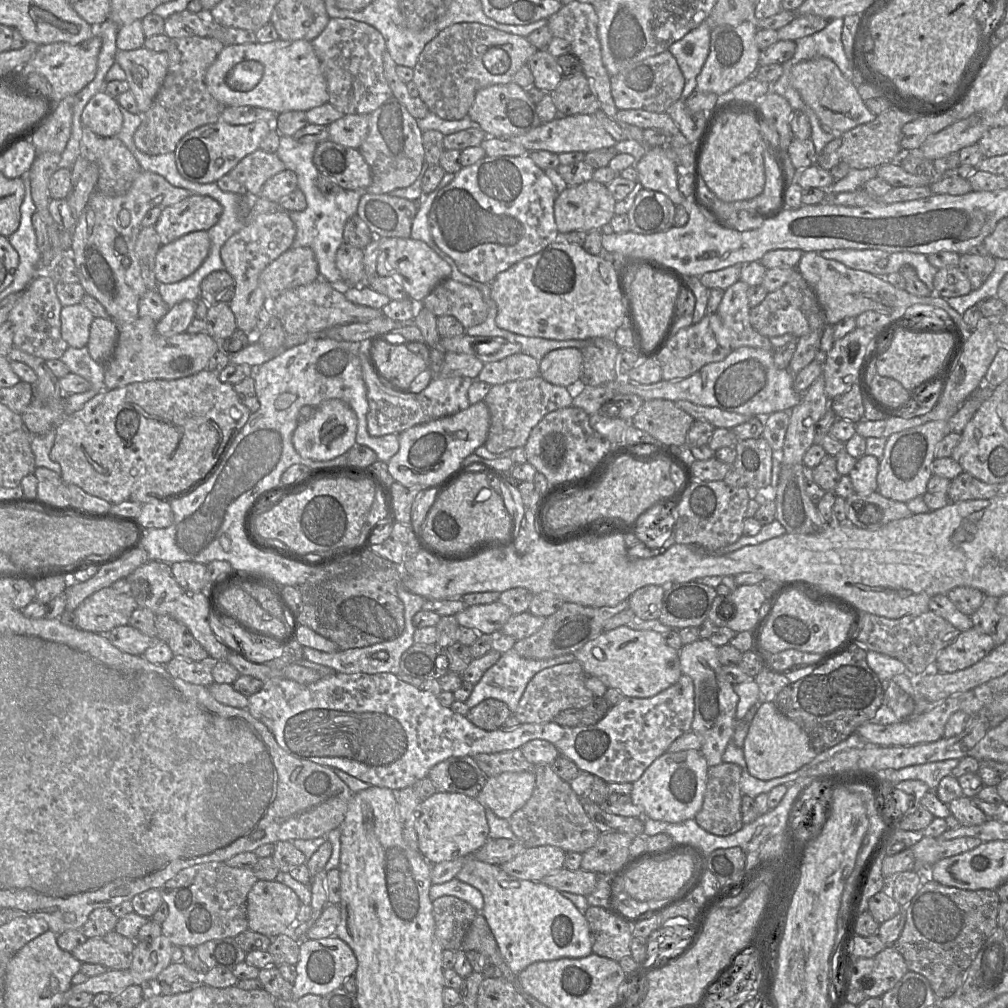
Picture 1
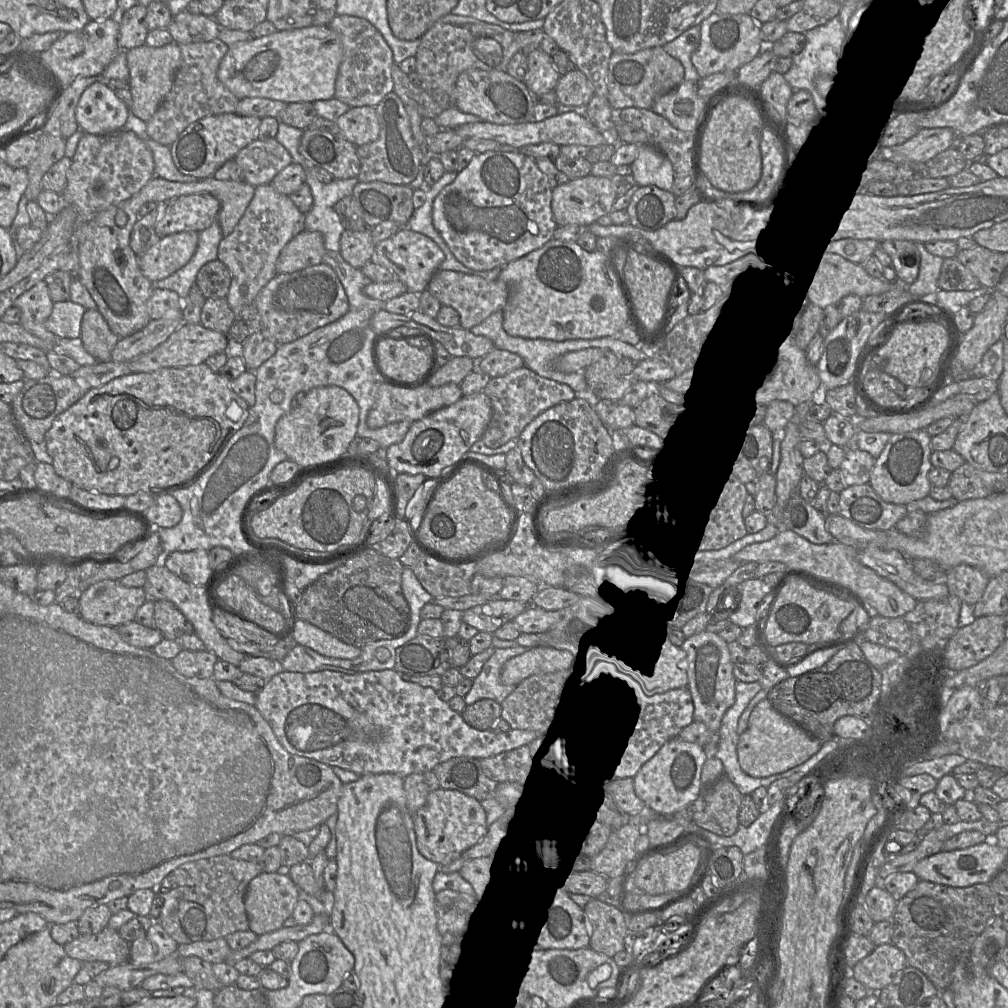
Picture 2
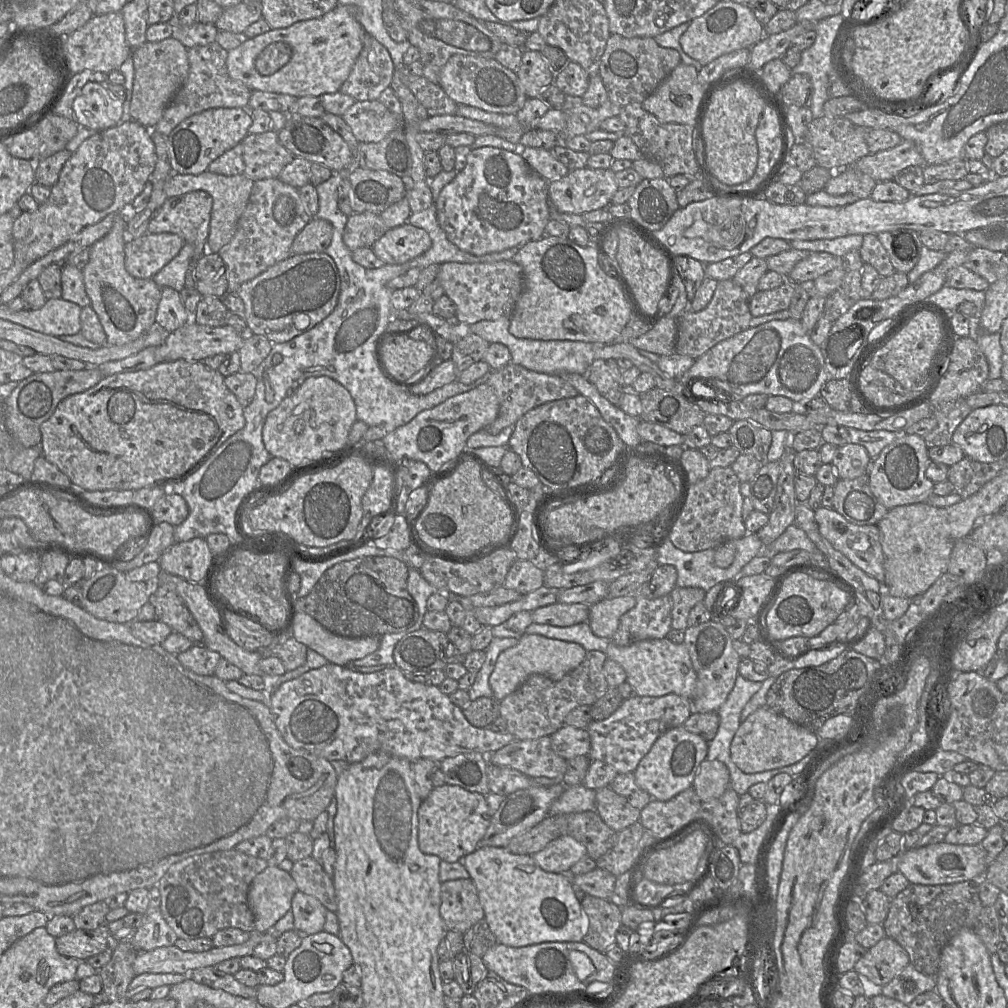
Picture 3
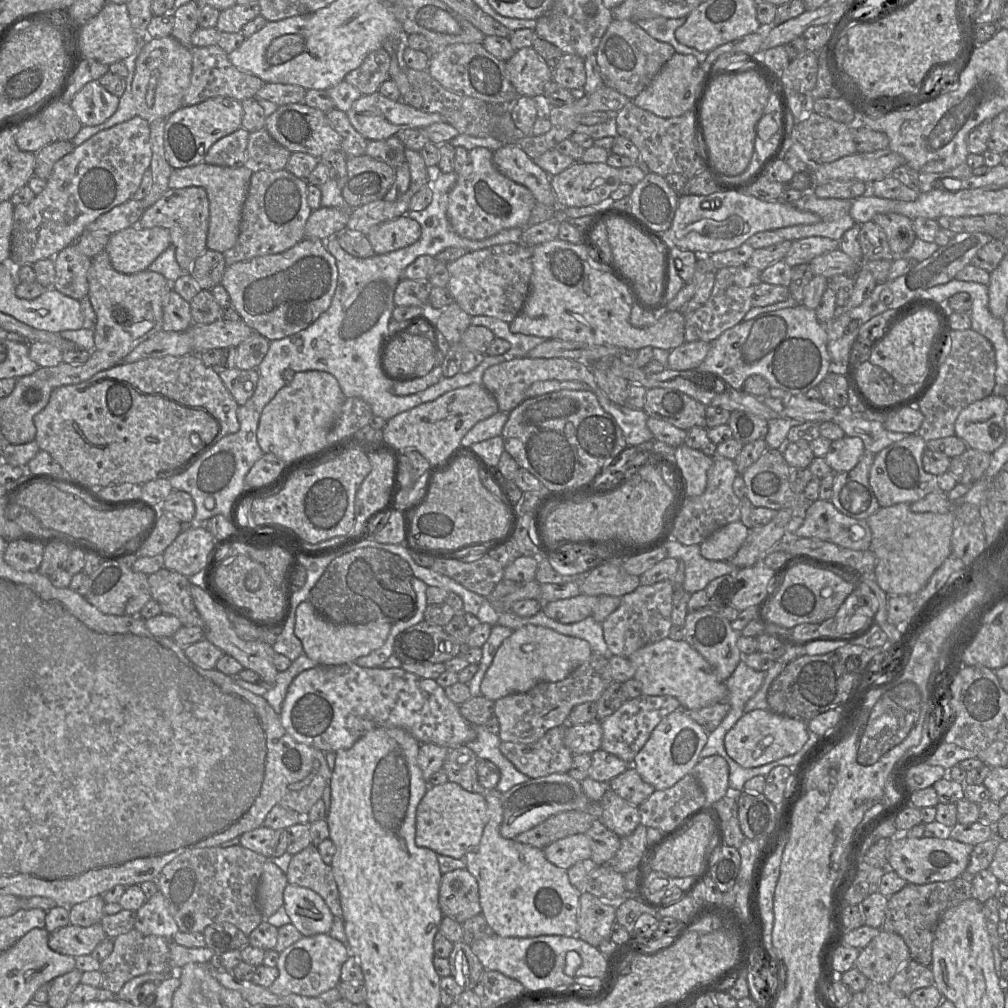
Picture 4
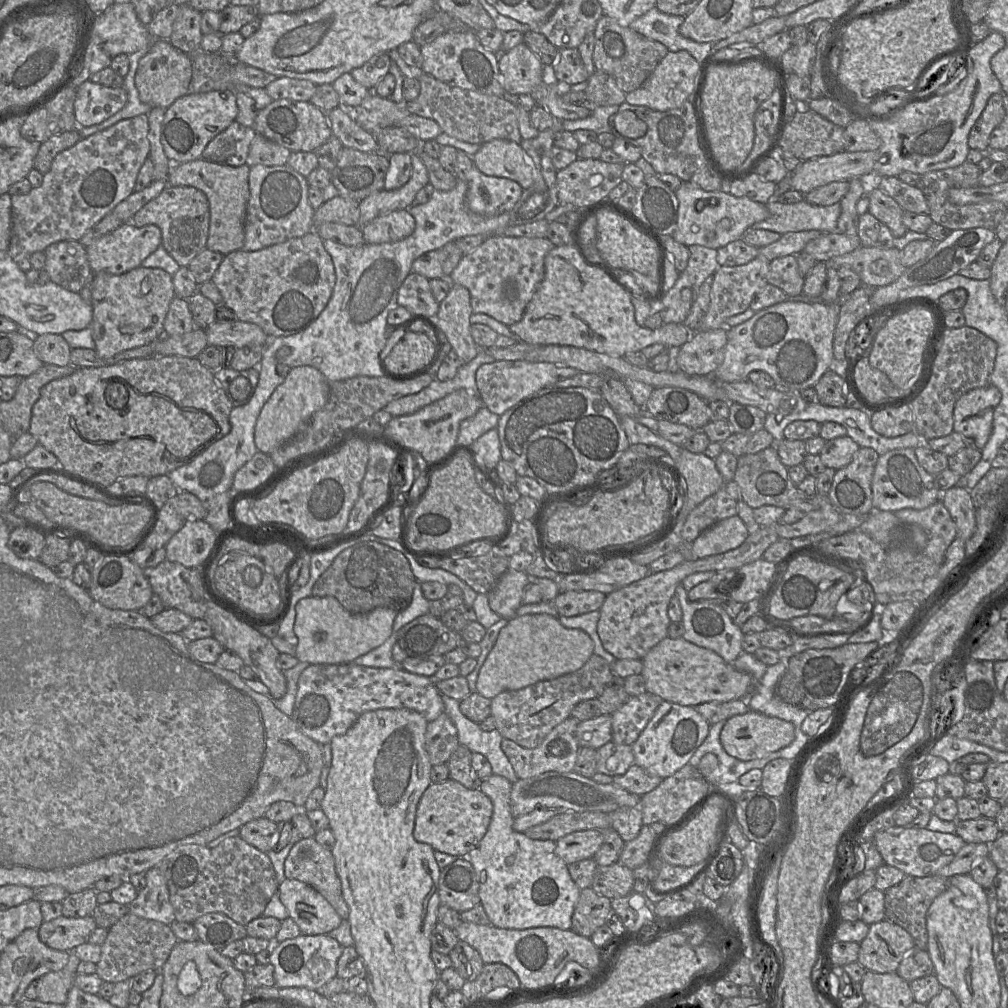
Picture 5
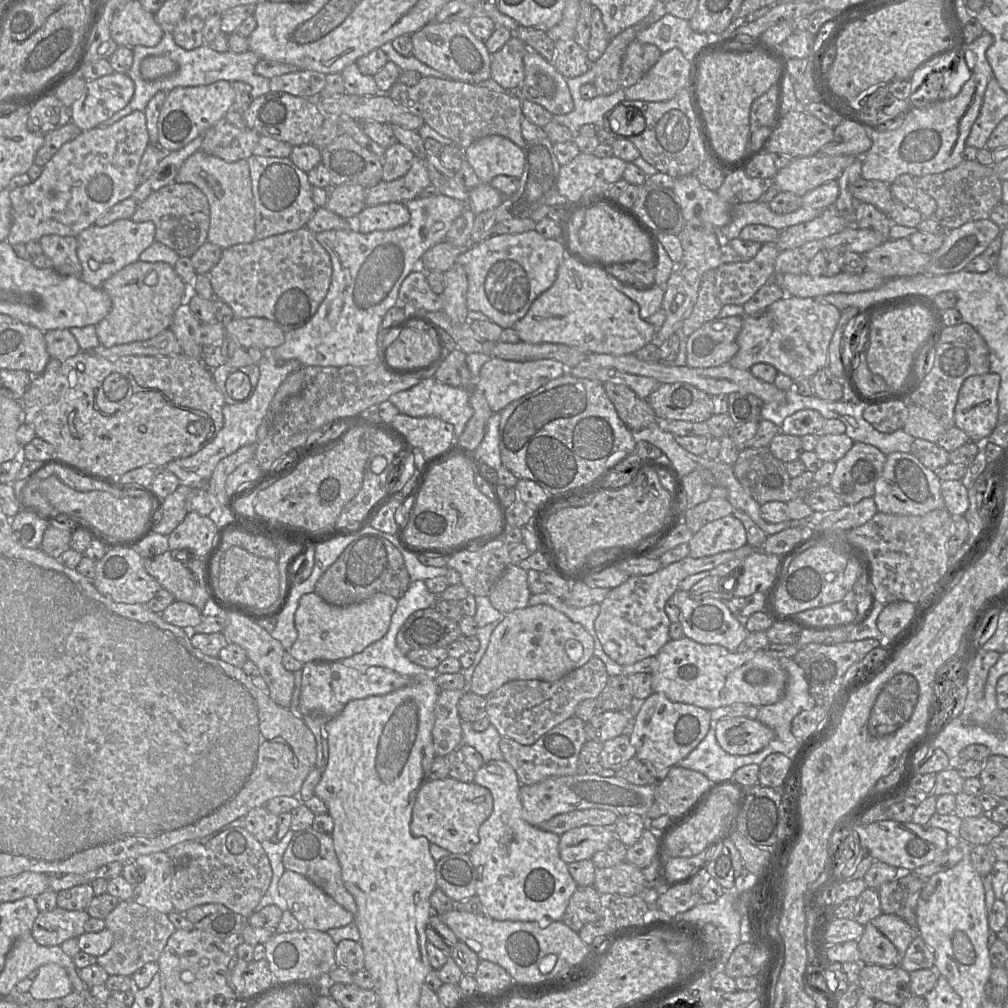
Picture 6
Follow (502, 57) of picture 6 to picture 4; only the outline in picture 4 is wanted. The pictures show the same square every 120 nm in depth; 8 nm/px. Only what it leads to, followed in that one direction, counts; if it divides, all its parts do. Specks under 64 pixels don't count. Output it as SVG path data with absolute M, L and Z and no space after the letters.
M531 47L515 51L505 67L518 96L539 97L552 81L553 70Z

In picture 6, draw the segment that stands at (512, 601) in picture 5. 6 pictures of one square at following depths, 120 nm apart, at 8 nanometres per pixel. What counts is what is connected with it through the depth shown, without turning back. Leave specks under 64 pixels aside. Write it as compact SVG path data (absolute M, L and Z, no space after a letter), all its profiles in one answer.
M511 563L492 587L488 598L496 610L507 614L515 609L527 607L531 595L527 571Z

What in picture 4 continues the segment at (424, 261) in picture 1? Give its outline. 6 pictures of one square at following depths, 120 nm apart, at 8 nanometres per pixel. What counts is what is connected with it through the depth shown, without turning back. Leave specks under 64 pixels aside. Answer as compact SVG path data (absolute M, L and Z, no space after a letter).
M407 215L373 226L366 237L375 254L386 254L419 240L421 227Z

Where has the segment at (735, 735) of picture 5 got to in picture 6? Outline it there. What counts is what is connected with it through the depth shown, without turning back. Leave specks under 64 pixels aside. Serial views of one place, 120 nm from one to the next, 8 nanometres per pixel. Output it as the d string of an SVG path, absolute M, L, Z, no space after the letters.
M723 718L715 727L716 739L724 751L732 755L758 752L774 738L774 731L758 719Z

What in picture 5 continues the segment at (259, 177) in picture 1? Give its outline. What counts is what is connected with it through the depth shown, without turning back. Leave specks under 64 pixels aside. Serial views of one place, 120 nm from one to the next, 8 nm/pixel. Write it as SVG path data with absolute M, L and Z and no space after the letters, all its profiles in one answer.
M257 134L250 144L246 164L252 167L257 164L265 166L279 166L287 164L291 151L271 141L261 134Z

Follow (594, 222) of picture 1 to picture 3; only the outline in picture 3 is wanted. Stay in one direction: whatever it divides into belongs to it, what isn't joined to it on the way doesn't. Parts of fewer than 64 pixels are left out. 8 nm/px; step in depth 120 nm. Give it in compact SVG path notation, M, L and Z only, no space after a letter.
M588 167L571 170L558 180L548 182L548 197L558 211L583 215L606 209L619 189L610 169Z

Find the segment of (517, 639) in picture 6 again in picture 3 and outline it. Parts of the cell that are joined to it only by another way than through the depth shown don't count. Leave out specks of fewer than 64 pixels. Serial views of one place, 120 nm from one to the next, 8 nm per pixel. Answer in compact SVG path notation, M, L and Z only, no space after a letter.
M522 634L516 645L502 651L489 676L493 698L501 701L514 692L528 677L540 674L553 681L560 681L584 660L586 650L578 643L548 638L539 634Z

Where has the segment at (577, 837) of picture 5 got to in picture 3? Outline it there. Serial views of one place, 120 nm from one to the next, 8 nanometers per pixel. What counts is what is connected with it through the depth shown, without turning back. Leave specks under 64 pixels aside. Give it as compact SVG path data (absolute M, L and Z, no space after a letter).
M561 835L532 857L544 871L569 874L570 868L586 855L587 849L582 843L569 835Z

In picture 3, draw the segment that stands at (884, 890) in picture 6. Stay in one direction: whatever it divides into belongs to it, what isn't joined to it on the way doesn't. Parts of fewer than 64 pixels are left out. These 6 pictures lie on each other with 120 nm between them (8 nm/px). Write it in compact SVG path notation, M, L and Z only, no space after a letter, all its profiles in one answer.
M978 879L954 884L909 884L891 898L883 927L885 935L899 943L907 952L910 964L928 976L935 977L944 946L962 928L975 928L983 909L979 898Z

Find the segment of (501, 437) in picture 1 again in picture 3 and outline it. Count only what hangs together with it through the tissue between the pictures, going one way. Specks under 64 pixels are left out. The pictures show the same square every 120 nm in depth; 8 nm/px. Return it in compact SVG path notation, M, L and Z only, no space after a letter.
M513 363L492 371L487 384L494 390L500 404L497 418L485 428L492 435L499 434L508 426L514 426L525 413L541 404L563 398L573 398L579 394L577 389L558 375L538 373Z

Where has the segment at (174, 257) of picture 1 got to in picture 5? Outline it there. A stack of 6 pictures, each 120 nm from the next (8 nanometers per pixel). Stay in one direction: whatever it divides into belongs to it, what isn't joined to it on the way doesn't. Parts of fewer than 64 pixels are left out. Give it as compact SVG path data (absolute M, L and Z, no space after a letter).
M126 222L87 246L86 253L93 273L123 274L141 266L143 260L160 245L161 230L157 225L137 227L132 222Z

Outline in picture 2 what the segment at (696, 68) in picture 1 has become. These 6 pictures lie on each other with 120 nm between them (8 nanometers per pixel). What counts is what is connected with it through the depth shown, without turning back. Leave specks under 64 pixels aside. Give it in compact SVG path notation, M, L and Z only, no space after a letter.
M696 25L662 46L670 56L680 61L683 65L684 80L693 81L694 83L697 83L700 77L691 61L691 56L699 45L700 37L700 25Z

